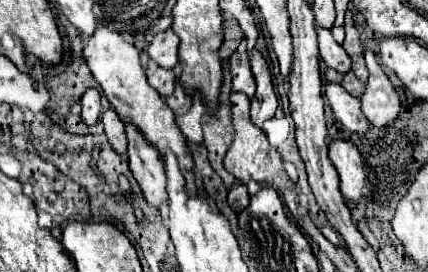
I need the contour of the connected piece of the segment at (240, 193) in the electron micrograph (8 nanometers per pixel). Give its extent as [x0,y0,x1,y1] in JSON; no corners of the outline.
[228,183,250,213]

